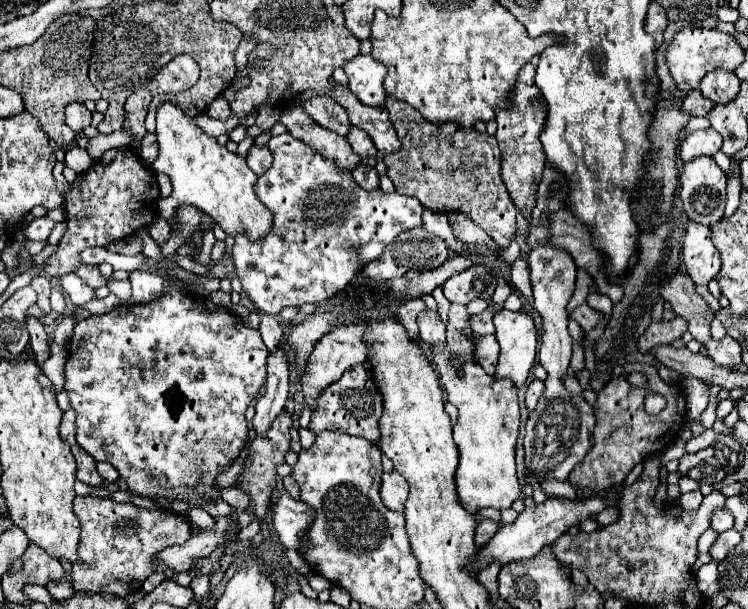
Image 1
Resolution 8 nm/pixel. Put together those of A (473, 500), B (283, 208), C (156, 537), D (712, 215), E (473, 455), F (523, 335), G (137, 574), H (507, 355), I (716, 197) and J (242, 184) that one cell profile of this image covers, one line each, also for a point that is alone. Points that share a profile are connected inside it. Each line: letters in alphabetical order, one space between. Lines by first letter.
A E
B
C G
D I
F H
J

